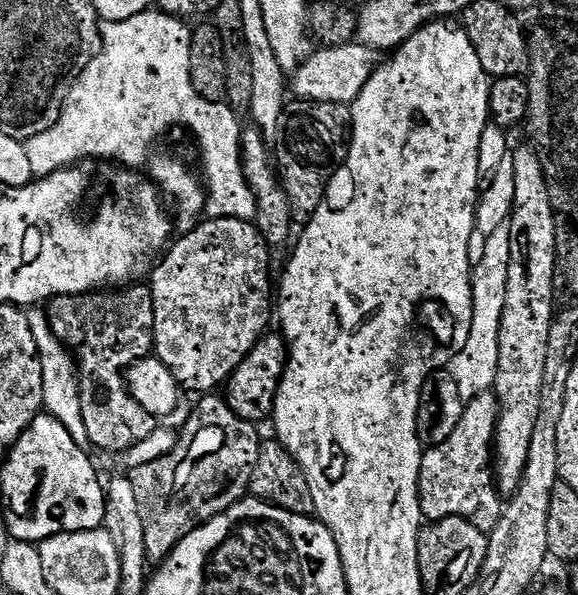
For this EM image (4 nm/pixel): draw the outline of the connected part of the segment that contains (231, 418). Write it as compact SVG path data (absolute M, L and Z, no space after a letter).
M210 393L202 399L194 407L194 412L190 415L190 420L180 428L177 434L177 441L174 445L174 449L166 456L162 456L152 463L146 463L138 468L129 470L128 478L132 483L132 489L135 491L136 509L139 510L139 520L143 524L143 534L144 534L144 547L147 562L157 565L170 555L171 549L173 549L183 537L190 531L194 531L199 525L206 523L210 520L212 516L218 516L223 511L226 511L231 507L232 504L238 503L239 500L245 498L249 492L250 479L252 475L252 469L256 463L256 457L259 456L259 449L262 444L262 437L259 437L259 428L253 423L244 421L236 413L232 413L232 409L226 404L225 398L219 397L217 399L217 394Z

